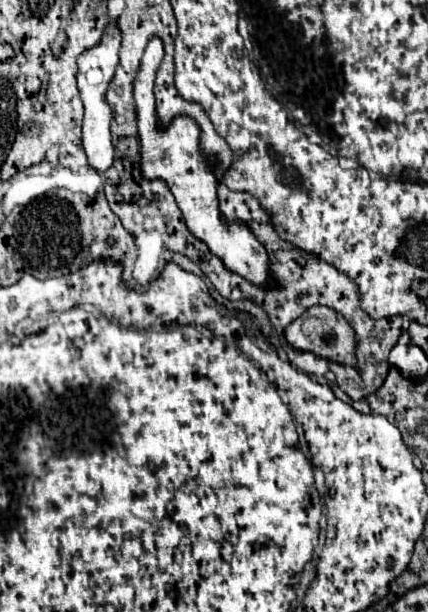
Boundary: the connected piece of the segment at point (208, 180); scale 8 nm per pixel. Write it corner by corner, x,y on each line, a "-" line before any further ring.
153,37
143,53
141,67
137,73
137,79
133,83
133,99
137,109
137,131
139,131
139,143
141,143
141,175
149,181
163,179
167,187
171,189
177,207
181,209
189,231
201,239
209,251
219,257
225,265
225,269
245,277
253,285
261,289
273,289
275,277
271,277
271,253
257,241
251,227
241,221
227,221
219,211
219,199
217,199
217,177
215,177
215,163
217,157
207,157
201,151
199,135
201,129
191,117
179,115
175,117
167,127
161,127
157,109
155,109
155,93
153,83
157,69
163,61
163,41
159,37

